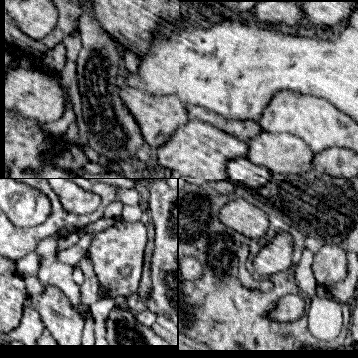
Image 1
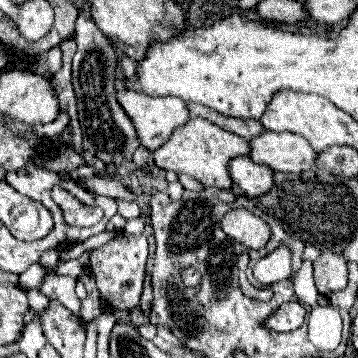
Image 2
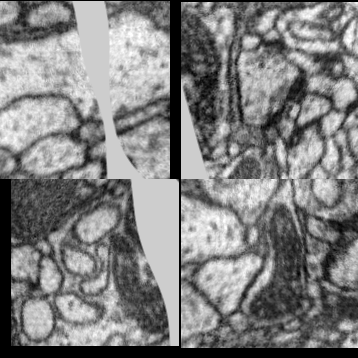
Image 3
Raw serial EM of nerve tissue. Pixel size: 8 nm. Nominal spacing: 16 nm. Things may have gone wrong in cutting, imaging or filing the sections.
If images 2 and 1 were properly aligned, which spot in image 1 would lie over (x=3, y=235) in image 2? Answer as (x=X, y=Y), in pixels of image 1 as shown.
(x=1, y=222)

